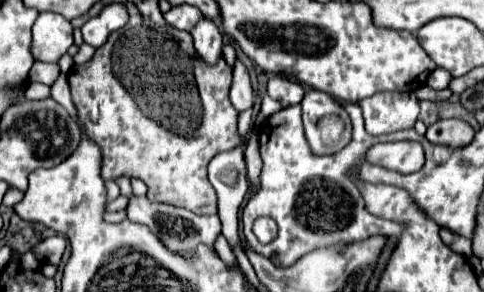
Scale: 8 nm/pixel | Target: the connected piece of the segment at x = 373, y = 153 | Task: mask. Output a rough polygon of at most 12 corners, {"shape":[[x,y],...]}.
{"shape":[[418,141],[378,143],[366,161],[408,174],[424,165]]}

